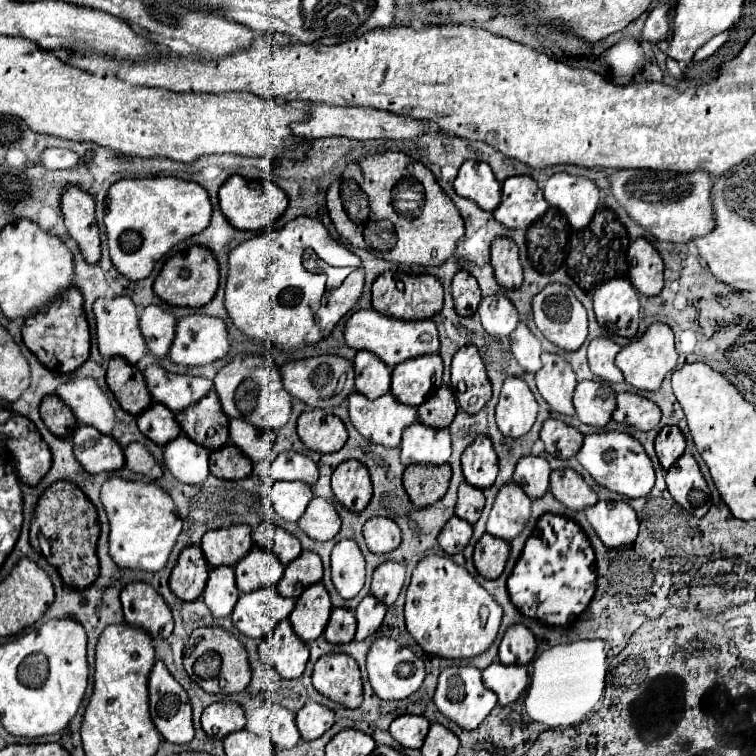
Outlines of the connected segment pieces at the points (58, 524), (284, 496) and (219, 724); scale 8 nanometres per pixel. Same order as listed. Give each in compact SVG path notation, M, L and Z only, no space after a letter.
M56 482L52 484L34 508L34 518L30 526L30 544L34 550L38 548L38 536L44 536L50 542L50 556L46 558L48 564L58 568L62 582L74 590L86 590L90 584L96 582L100 574L98 556L96 556L96 542L100 534L98 514L92 502L70 482Z
M274 482L272 486L274 508L286 522L298 522L310 500L312 488L304 482Z
M214 702L202 712L202 730L216 740L226 738L234 730L242 730L244 724L244 710L238 704Z

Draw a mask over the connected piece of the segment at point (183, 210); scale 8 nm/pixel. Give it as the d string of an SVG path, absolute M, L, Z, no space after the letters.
M136 178L136 180L120 180L110 186L108 192L108 210L104 216L110 258L116 270L130 282L144 280L150 276L150 262L158 262L166 256L176 244L186 238L200 234L210 222L210 200L202 186L194 182L184 182L180 178Z

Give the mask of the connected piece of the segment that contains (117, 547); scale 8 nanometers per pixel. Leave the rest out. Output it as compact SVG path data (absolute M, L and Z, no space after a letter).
M122 478L106 480L100 498L110 520L110 554L116 566L144 572L164 570L182 530L172 498L154 482L128 482Z

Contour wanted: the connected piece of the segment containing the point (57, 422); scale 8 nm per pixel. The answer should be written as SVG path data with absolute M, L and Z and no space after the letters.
M46 396L40 404L40 416L48 430L58 438L70 438L76 430L76 418L58 396Z

